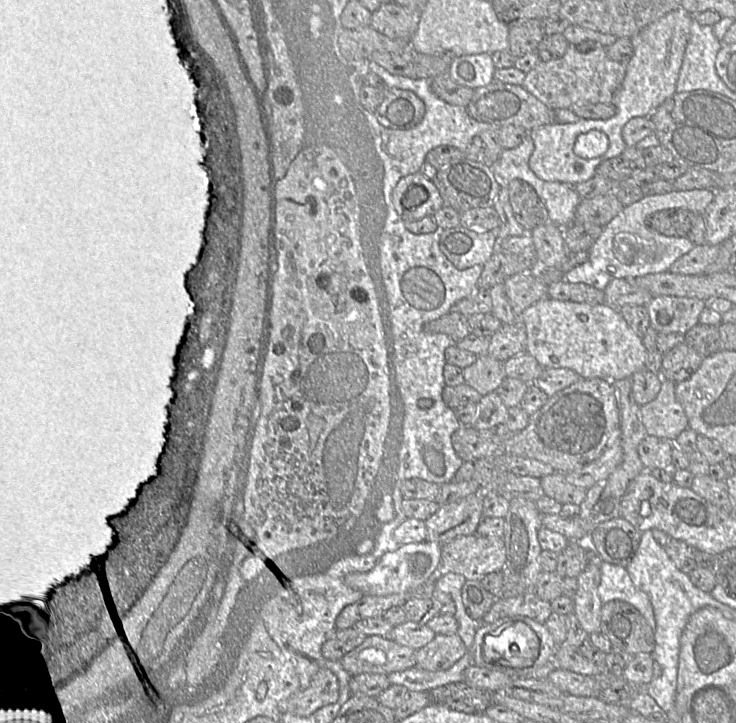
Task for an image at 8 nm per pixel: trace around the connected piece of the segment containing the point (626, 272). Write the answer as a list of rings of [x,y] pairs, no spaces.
[[[713,189],[673,190],[661,195],[645,195],[640,201],[624,207],[614,219],[603,227],[601,235],[588,250],[589,262],[595,269],[608,273],[612,278],[634,279],[648,274],[668,271],[676,260],[691,251],[695,245],[688,237],[667,237],[654,229],[648,228],[646,225],[647,217],[655,212],[671,208],[683,208],[695,213],[704,213],[714,196],[715,190]]]

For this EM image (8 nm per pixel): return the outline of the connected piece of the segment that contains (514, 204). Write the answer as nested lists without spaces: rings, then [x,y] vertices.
[[[514,179],[506,185],[511,208],[525,232],[549,222],[549,213],[541,198],[527,182]]]

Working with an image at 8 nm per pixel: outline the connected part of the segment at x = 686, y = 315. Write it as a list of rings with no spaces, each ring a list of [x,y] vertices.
[[[654,296],[647,305],[650,326],[658,333],[685,334],[688,330],[699,323],[699,315],[705,307],[705,301],[698,298]]]

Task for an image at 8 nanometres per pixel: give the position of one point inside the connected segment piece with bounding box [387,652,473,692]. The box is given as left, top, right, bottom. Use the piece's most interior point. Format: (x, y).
(415, 679)

